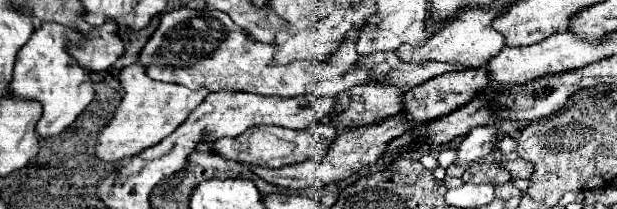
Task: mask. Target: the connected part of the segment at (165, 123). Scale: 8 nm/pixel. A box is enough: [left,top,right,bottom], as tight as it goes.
[97,63,209,163]

